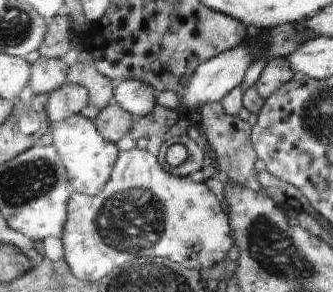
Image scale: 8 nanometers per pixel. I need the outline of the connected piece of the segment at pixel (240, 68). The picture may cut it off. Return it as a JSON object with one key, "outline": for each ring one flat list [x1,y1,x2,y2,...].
{"outline":[[295,24,278,25,277,27,261,31,254,38,242,40,242,44,230,48,229,51,221,52,213,59,206,60,204,64,194,71,194,76,190,76,190,84,178,92,179,104,186,108,202,108,205,104,220,102,233,88,240,87,245,82,249,68,253,66,254,60,278,60,278,58,288,58,293,55,310,39,306,32,302,34]]}

